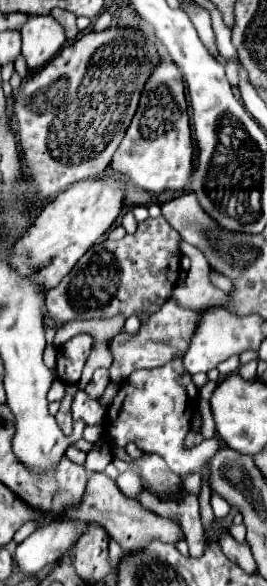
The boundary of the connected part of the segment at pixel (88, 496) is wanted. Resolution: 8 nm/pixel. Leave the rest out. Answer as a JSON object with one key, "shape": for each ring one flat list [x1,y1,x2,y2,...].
{"shape":[[92,473,82,495,82,503,72,507,72,517,82,523,98,523,108,531,112,539,116,539,126,553,138,551,150,543,150,539,160,539,164,543,176,543,182,537,182,531,174,525,174,521,164,519,148,509,144,509,136,499,128,499,118,485,108,479,104,473]]}

